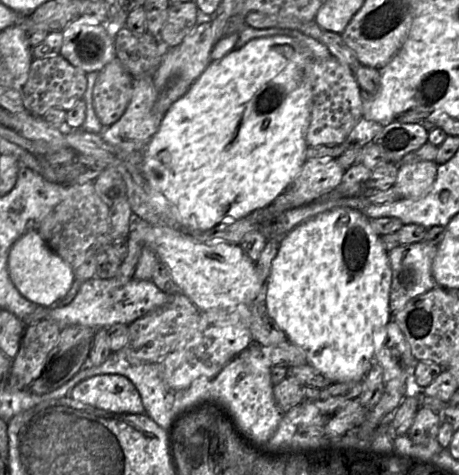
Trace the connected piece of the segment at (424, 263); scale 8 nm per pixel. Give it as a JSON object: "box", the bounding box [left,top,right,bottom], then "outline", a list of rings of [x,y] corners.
{"box":[388,241,437,319],"outline":[[[421,241],[413,244],[399,245],[388,253],[389,263],[392,271],[392,281],[389,297],[389,308],[392,313],[392,319],[393,314],[401,310],[410,299],[417,295],[425,293],[436,286],[432,275],[432,263],[436,255],[436,251],[437,246]]]}

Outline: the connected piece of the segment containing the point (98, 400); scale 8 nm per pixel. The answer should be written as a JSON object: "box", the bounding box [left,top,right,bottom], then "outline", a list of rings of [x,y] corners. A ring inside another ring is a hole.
{"box":[70,374,145,413],"outline":[[[101,374],[86,378],[72,388],[70,397],[113,413],[145,413],[134,384],[118,374]]]}

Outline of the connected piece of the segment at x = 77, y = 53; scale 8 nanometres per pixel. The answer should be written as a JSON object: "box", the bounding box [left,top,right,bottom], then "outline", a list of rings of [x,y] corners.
{"box":[60,16,116,73],"outline":[[[90,16],[73,20],[62,34],[60,54],[86,73],[100,72],[116,57],[114,36],[110,35],[105,24],[94,21]]]}

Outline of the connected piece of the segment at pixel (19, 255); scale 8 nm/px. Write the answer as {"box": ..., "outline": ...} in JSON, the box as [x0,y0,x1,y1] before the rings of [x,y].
{"box":[8,230,75,308],"outline":[[[38,230],[25,233],[12,245],[8,255],[8,273],[22,296],[46,308],[58,304],[75,280],[75,269],[47,246]]]}

